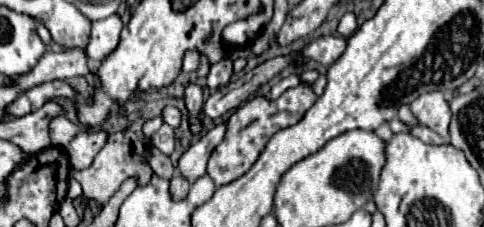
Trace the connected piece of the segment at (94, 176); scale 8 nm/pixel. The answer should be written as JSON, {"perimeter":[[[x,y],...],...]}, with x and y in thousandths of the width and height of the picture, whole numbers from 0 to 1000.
{"perimeter":[[[254,573],[254,581],[242,581],[242,590],[225,590],[217,643],[209,652],[209,670],[196,687],[192,722],[176,749],[151,749],[147,740],[147,784],[163,793],[167,828],[171,828],[171,855],[180,872],[192,872],[200,881],[205,899],[217,899],[233,855],[238,837],[250,819],[250,802],[267,775],[283,775],[287,811],[304,811],[304,793],[312,793],[316,758],[304,722],[304,652],[295,634],[295,617],[271,581],[271,573]]]}

